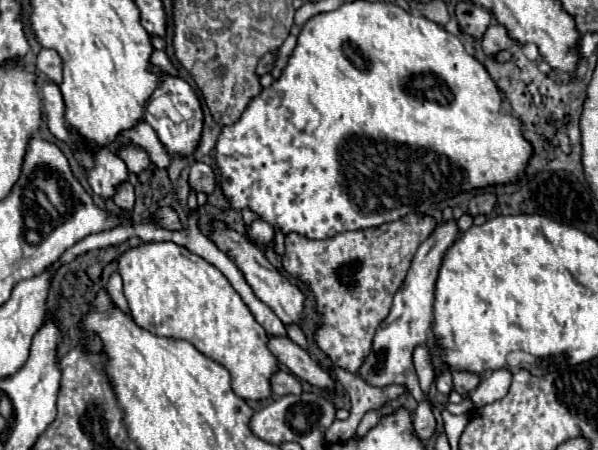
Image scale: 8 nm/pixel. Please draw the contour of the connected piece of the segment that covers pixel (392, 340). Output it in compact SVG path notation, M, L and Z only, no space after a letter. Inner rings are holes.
M448 221L448 223L440 223L434 233L420 245L420 249L416 251L414 259L412 259L412 267L408 271L408 277L402 285L402 289L396 293L394 297L394 305L390 315L386 317L386 321L380 323L376 337L374 337L374 345L370 355L366 357L362 369L360 369L360 377L374 385L374 387L384 387L390 383L402 383L410 389L412 397L416 401L424 401L424 393L418 385L418 377L412 365L412 351L416 345L426 343L428 339L428 331L432 329L432 311L434 311L434 287L436 287L436 279L438 279L438 271L442 267L442 257L446 255L446 249L458 239L458 227L456 221Z

